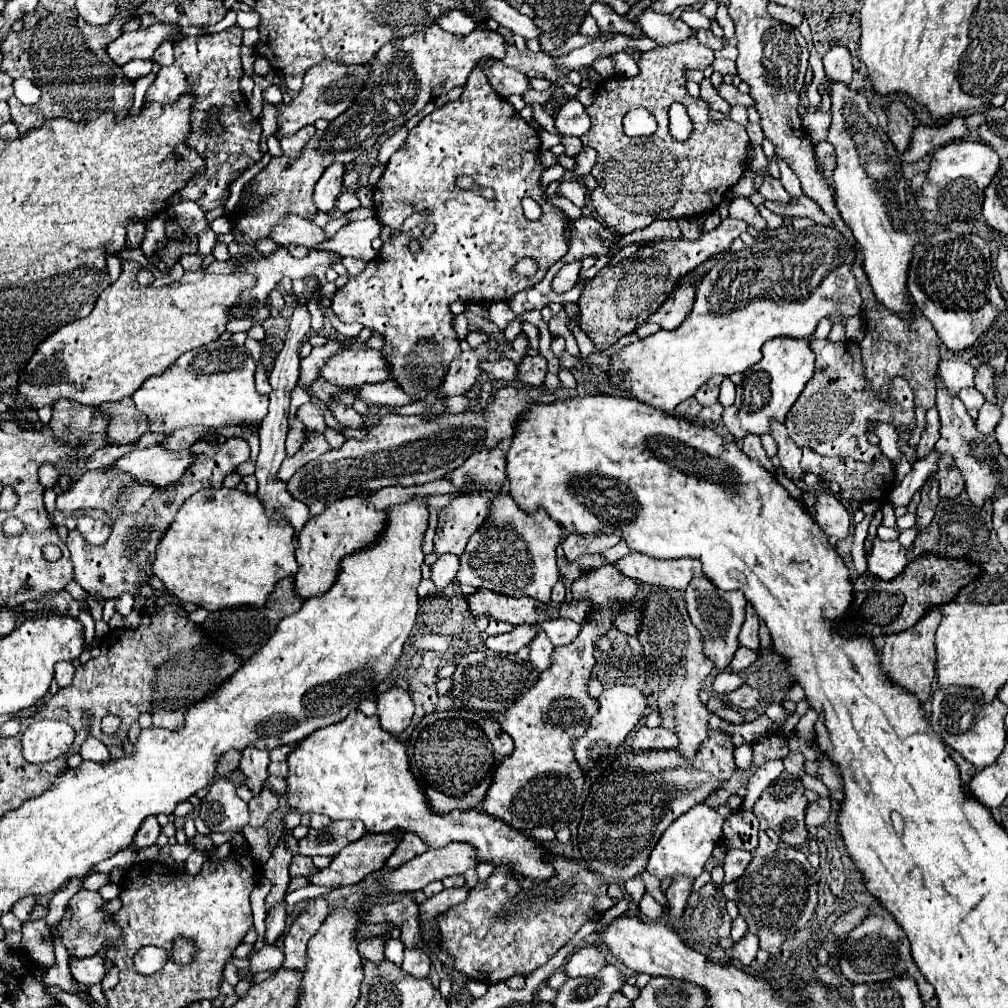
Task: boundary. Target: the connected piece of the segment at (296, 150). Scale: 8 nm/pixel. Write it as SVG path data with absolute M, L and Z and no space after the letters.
M308 125L308 127L302 127L298 133L290 135L290 137L284 137L280 139L280 145L282 145L282 151L286 157L300 157L302 149L306 147L308 139L314 135L314 125Z

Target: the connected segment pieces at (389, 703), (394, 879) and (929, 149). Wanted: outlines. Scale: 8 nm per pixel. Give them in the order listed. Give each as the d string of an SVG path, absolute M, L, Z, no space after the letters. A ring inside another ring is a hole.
M392 687L384 691L378 697L376 707L378 707L376 715L380 717L380 727L390 733L402 733L410 725L414 715L412 697L406 689L400 687Z
M450 843L446 849L430 849L418 857L414 857L412 861L408 861L406 865L388 871L382 879L382 891L386 893L410 893L410 891L418 891L424 889L428 883L450 877L450 875L462 875L468 869L474 869L474 849L470 849L470 845L458 845L458 843Z
M954 117L944 125L916 125L910 137L910 145L900 155L900 161L914 163L924 155L934 153L944 143L950 143L954 139L964 139L966 135L968 129L964 125L964 117Z

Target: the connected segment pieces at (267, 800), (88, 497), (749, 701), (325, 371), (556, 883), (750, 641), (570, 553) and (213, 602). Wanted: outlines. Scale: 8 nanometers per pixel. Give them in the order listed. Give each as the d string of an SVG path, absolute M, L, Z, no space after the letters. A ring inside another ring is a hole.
M264 789L258 797L254 797L254 799L248 803L250 827L254 827L254 829L262 827L262 825L266 823L268 815L270 815L274 809L278 809L278 797L276 797L272 791Z
M102 469L96 471L86 471L76 483L72 483L66 491L62 491L56 497L56 509L66 517L66 527L74 529L76 527L76 511L80 509L104 509L116 521L122 513L130 513L134 509L140 509L146 497L154 493L156 487L152 485L132 485L130 487L130 477L126 473L114 473L114 469L108 469L102 473Z
M740 685L738 689L734 689L732 693L728 693L724 697L724 701L734 707L734 709L752 709L756 707L762 699L760 699L760 693L756 689L750 689L748 685Z
M346 349L332 355L320 369L320 377L338 387L382 383L388 379L388 365L380 351Z
M550 855L548 861L556 869L556 877L552 877L550 881L514 881L510 873L494 869L488 881L478 883L474 889L470 889L464 903L454 905L440 917L438 927L442 947L456 959L454 965L460 973L486 985L504 981L516 973L526 977L534 969L544 965L552 955L556 955L558 949L574 937L574 933L590 919L594 911L604 913L616 905L616 901L606 891L608 885L596 873L582 869L576 861L560 855Z
M750 603L746 605L746 621L738 635L738 641L746 649L752 649L752 651L758 649L758 613L754 611L754 607Z
M570 533L562 541L562 549L564 549L564 555L566 555L568 561L574 561L578 555L588 553L588 547L590 547L590 539L582 537L582 535L572 535Z
M220 487L220 489L202 489L202 491L194 493L190 499L184 501L184 505L178 511L176 521L170 525L170 529L166 531L162 543L158 545L156 561L154 561L154 575L164 581L166 589L170 589L170 593L174 593L174 597L178 597L182 601L190 601L190 603L194 603L198 607L204 607L208 611L216 611L220 607L234 607L234 605L264 605L266 597L270 595L270 589L274 589L274 585L280 579L296 575L296 571L298 571L298 563L294 559L294 527L290 525L290 521L286 517L282 517L280 511L268 515L264 503L258 501L256 495L248 495L248 493L242 493L238 489L226 489L226 487Z

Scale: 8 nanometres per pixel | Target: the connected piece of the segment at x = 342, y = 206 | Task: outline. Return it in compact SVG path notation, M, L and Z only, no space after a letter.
M346 189L346 191L338 197L338 203L336 203L336 207L338 207L342 213L346 213L346 209L354 209L354 207L358 207L358 205L360 205L360 201L358 201L354 189Z

